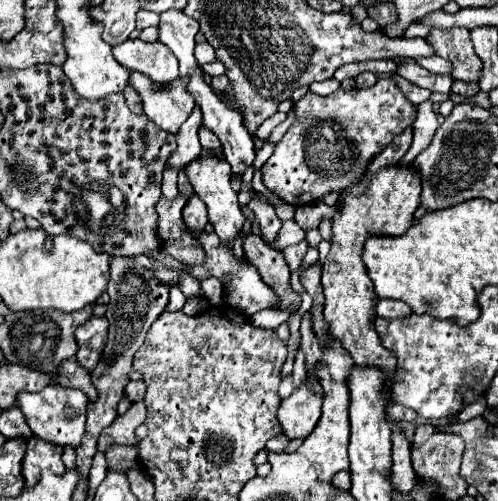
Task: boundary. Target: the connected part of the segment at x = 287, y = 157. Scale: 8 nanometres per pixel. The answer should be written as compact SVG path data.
M381 78L371 88L353 88L349 92L335 90L329 96L319 96L315 92L307 92L295 106L293 112L297 120L291 124L291 128L285 132L283 140L275 146L273 156L263 164L261 168L261 180L287 204L313 204L321 200L325 194L347 188L357 176L361 176L363 168L369 164L369 160L379 154L391 140L401 134L407 126L415 120L415 106L399 92L393 80Z

